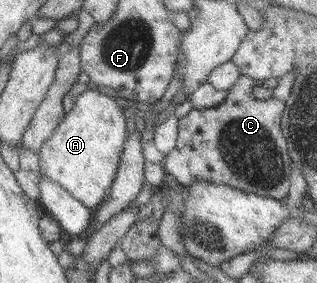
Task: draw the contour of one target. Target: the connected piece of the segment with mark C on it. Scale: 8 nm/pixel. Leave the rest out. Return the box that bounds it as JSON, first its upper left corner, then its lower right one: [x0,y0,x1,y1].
[162,76,292,200]

